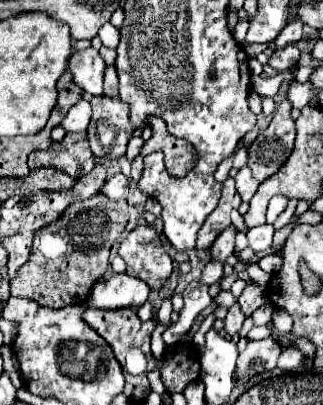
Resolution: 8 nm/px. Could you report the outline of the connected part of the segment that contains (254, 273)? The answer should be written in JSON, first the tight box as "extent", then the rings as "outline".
{"extent":[246,264,271,287],"outline":[[[248,264],[246,271],[248,272],[250,280],[253,283],[257,283],[256,285],[267,287],[268,283],[270,283],[271,275],[260,269],[257,264]]]}

